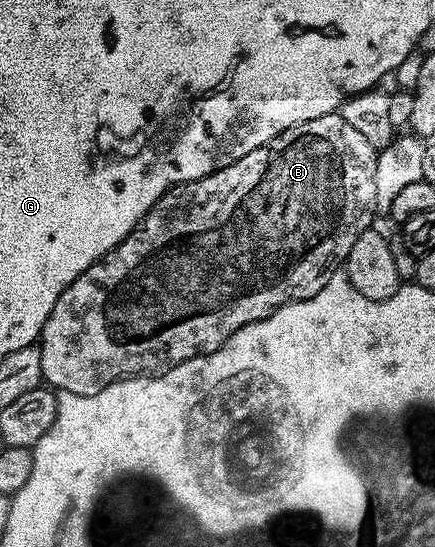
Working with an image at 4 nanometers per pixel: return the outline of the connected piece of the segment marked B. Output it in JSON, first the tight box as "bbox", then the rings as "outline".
{"bbox":[40,113,379,396],"outline":[[[341,113],[325,114],[324,116],[316,116],[316,120],[304,120],[304,124],[296,124],[292,128],[288,128],[284,132],[280,132],[280,136],[276,136],[268,144],[264,144],[260,148],[256,148],[252,152],[248,152],[248,156],[244,156],[240,160],[236,160],[231,166],[220,168],[216,172],[212,172],[208,176],[204,176],[195,182],[182,182],[179,186],[171,186],[166,191],[165,196],[154,205],[146,215],[142,217],[142,221],[138,223],[135,230],[127,236],[119,246],[112,248],[109,254],[105,254],[101,260],[94,262],[86,269],[76,280],[72,280],[72,284],[68,284],[68,288],[64,288],[64,292],[60,296],[60,300],[56,300],[56,308],[52,308],[52,312],[48,316],[48,320],[44,324],[40,335],[40,368],[42,369],[42,380],[47,387],[53,388],[58,392],[75,394],[76,396],[92,396],[96,392],[100,392],[108,384],[118,382],[122,378],[131,376],[157,376],[166,370],[171,370],[176,364],[180,364],[184,360],[192,360],[201,354],[211,354],[216,352],[216,348],[220,348],[228,341],[232,335],[240,328],[244,328],[253,322],[259,322],[267,318],[273,310],[277,310],[280,306],[285,306],[287,302],[299,302],[305,298],[316,296],[316,292],[320,292],[320,288],[324,288],[324,284],[328,284],[330,277],[345,263],[348,252],[352,252],[352,244],[356,244],[356,240],[365,230],[371,229],[375,225],[374,214],[379,213],[378,208],[378,189],[376,188],[376,164],[378,163],[378,151],[374,149],[372,144],[368,144],[368,140],[364,140],[364,136],[360,132],[356,132],[356,128],[352,128],[352,124],[348,124],[348,120],[344,120]]]}

